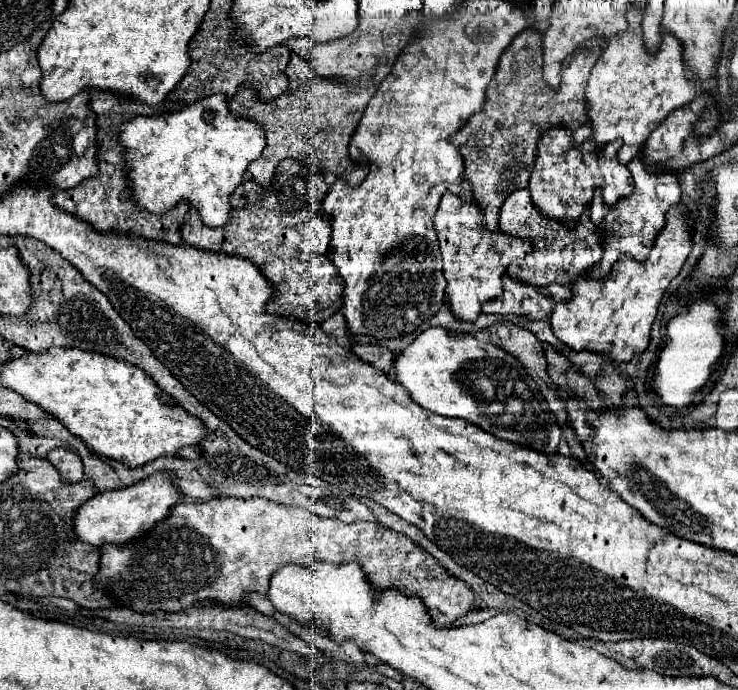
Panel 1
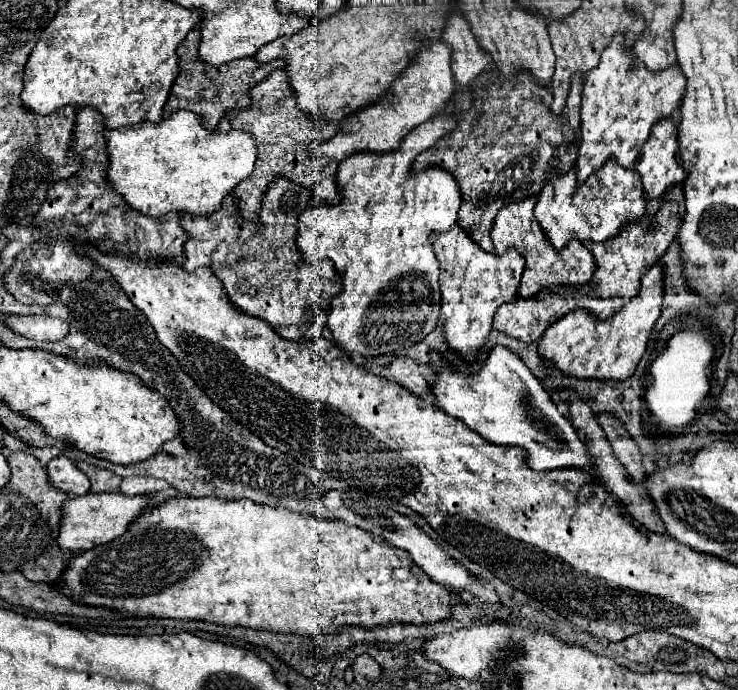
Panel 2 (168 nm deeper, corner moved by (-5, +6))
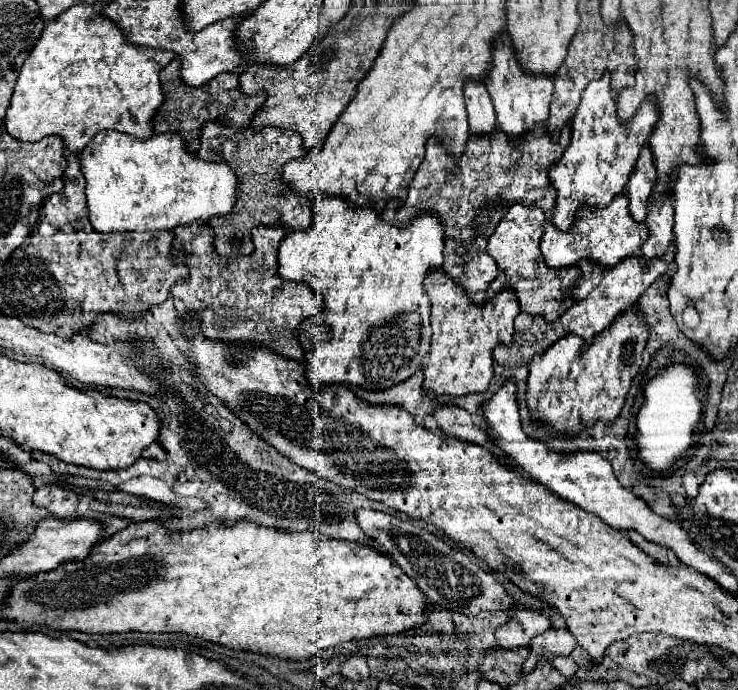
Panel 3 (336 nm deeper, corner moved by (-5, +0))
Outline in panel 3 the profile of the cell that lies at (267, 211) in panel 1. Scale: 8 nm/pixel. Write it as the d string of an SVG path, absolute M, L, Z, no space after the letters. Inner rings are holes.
M195 221L185 227L177 227L173 241L173 253L183 251L185 265L189 267L189 277L185 281L179 281L171 289L171 297L175 303L177 319L195 317L201 319L201 333L203 337L211 341L221 341L229 345L259 345L265 349L275 351L281 357L301 361L303 349L297 341L297 327L303 319L317 315L323 309L323 301L311 291L305 283L285 283L277 275L277 247L281 239L287 235L287 231L281 225L275 227L255 227L253 229L253 243L255 251L251 255L239 255L239 257L219 257L213 251L213 231L201 221Z

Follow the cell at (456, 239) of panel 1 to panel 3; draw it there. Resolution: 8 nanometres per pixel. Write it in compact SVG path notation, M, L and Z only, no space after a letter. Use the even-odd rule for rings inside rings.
M441 269L431 271L431 273L427 275L423 287L425 287L427 297L429 297L429 301L431 301L431 329L433 329L431 347L429 347L429 359L427 359L427 363L425 363L425 373L423 373L423 391L425 391L427 395L431 395L433 399L435 399L437 395L461 397L461 395L469 395L469 393L485 393L485 391L489 389L491 379L493 379L493 349L495 349L497 345L509 345L511 339L513 339L513 321L515 321L515 317L517 317L517 313L519 313L519 303L517 303L517 299L515 299L515 293L513 293L513 291L501 291L501 293L497 293L491 301L487 301L483 307L479 307L479 305L473 305L473 303L465 297L465 291L463 291L459 285L455 285Z

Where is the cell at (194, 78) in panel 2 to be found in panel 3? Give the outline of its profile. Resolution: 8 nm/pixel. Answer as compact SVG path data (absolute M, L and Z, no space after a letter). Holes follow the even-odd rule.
M173 59L163 71L161 71L161 89L165 95L163 105L157 109L155 117L153 117L153 133L179 133L187 145L189 151L197 151L199 147L199 131L207 121L217 121L225 119L231 125L237 127L247 127L255 109L259 109L259 105L265 101L265 97L259 93L255 97L245 97L239 91L239 75L237 73L221 73L215 79L211 79L207 85L203 87L187 87L181 79L179 79L179 59Z

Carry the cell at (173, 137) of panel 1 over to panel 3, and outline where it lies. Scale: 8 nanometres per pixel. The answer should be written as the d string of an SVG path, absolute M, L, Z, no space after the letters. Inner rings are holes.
M101 131L79 153L79 165L85 177L89 221L97 233L173 231L177 225L223 217L231 211L235 201L235 173L223 163L207 163L191 155L177 133L153 135L143 141L119 131Z

